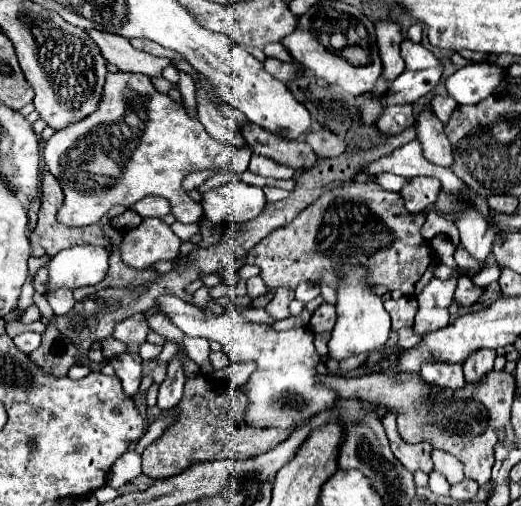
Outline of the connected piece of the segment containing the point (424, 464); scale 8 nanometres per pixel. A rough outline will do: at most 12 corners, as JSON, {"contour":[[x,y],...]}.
{"contour":[[396,415],[384,417],[394,457],[408,471],[432,471],[430,443],[410,445],[396,429]]}

